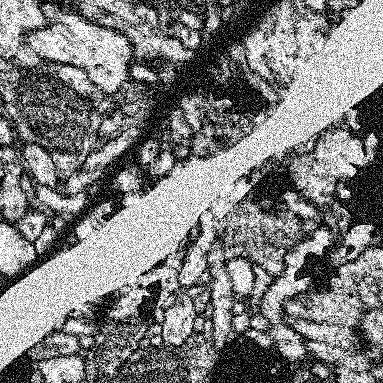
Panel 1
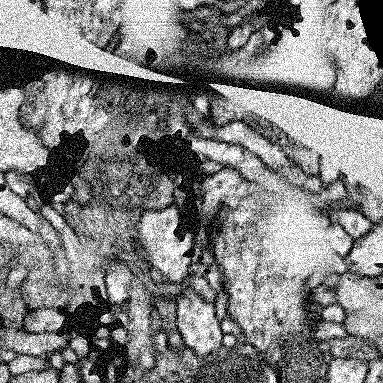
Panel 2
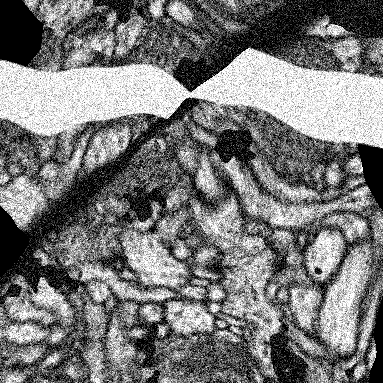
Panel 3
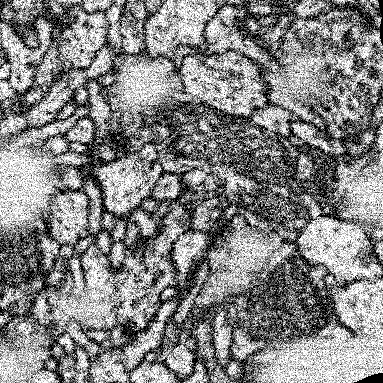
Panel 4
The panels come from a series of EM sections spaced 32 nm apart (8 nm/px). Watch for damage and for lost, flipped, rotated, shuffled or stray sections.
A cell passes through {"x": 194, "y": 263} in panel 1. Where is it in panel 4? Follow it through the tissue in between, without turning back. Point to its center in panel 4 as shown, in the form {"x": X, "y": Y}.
{"x": 123, "y": 184}

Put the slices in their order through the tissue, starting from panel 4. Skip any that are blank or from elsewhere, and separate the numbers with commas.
4, 3, 2, 1

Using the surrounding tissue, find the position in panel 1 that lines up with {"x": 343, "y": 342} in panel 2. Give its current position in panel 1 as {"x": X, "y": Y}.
{"x": 66, "y": 337}

